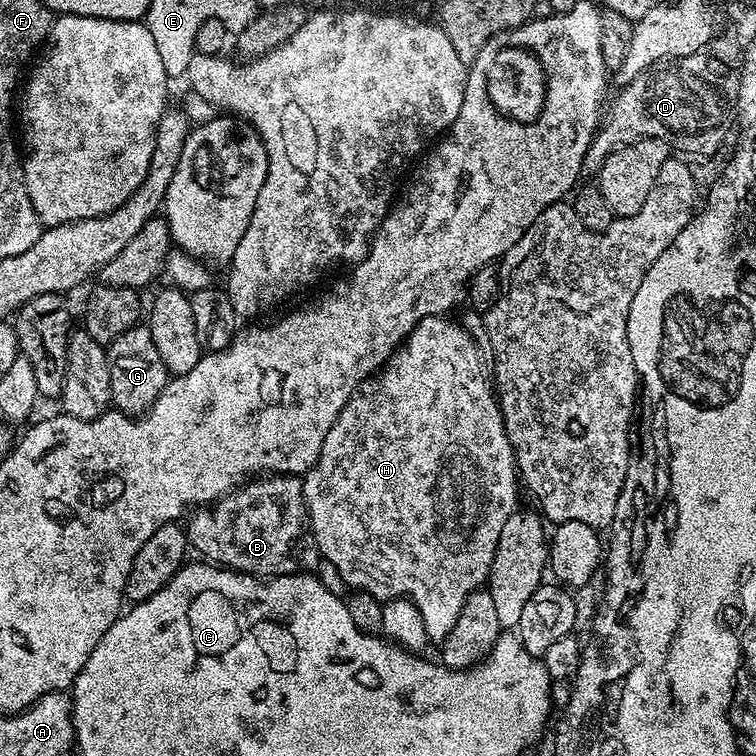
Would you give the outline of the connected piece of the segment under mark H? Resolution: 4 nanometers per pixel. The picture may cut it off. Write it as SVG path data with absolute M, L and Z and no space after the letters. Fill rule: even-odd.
M428 316L425 320L420 320L418 326L414 326L414 330L407 338L405 338L400 347L393 352L392 357L384 363L383 368L375 373L367 382L360 385L356 392L346 402L346 406L342 406L342 410L338 414L338 418L334 422L334 426L330 426L330 430L326 434L326 438L322 442L322 450L317 454L317 462L309 472L303 473L304 482L304 501L308 507L308 522L312 526L312 537L316 539L316 548L320 551L321 557L325 561L328 560L336 567L336 572L349 584L357 593L371 597L375 601L383 602L386 600L409 600L411 604L418 610L421 615L422 622L425 626L425 632L429 641L439 642L446 638L446 634L450 632L450 626L454 626L454 622L458 620L458 614L462 612L462 606L466 602L466 598L472 592L477 591L487 581L488 571L494 562L494 554L498 546L498 534L502 534L502 526L506 526L506 518L510 518L512 513L517 511L516 504L516 484L518 488L518 473L516 470L516 456L512 452L512 442L509 436L504 433L504 419L500 417L500 406L498 398L494 393L493 385L490 383L489 377L486 375L486 368L480 365L480 354L476 350L474 338L459 324L454 324L444 316Z

